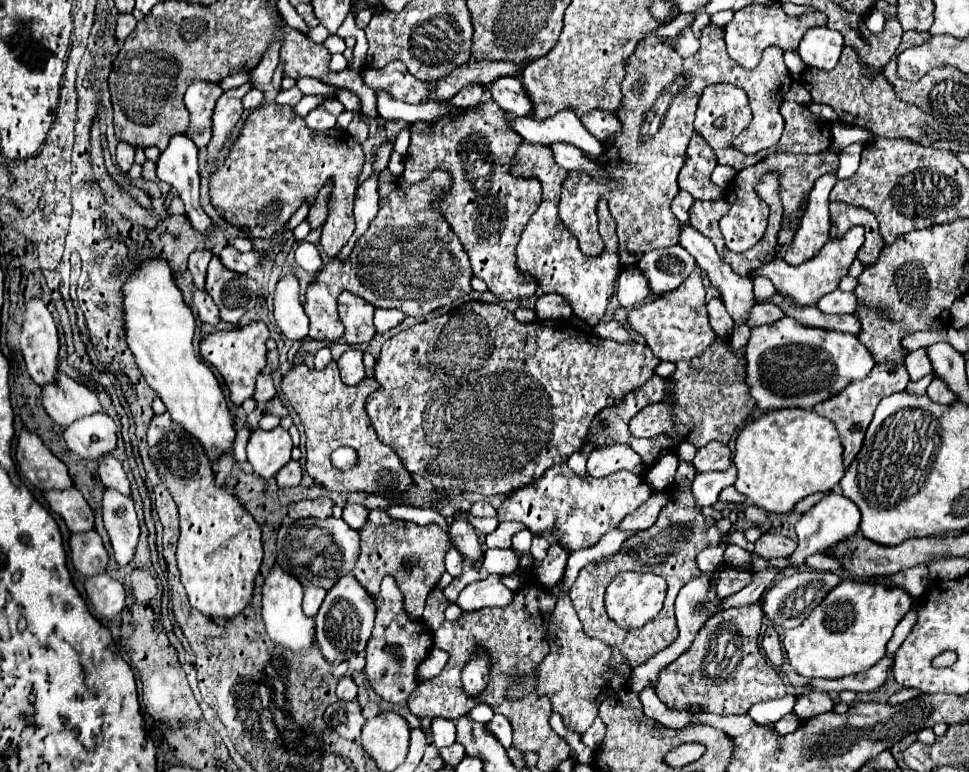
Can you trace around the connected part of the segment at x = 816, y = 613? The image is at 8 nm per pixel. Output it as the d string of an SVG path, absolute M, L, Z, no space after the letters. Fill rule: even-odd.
M847 577L795 629L781 633L791 667L807 679L841 679L873 667L885 657L885 645L911 609L911 597L901 587L887 587Z

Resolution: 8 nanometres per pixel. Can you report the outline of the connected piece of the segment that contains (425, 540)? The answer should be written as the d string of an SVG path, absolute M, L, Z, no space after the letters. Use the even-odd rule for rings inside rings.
M393 521L389 525L373 525L373 523L365 523L365 527L361 527L361 555L357 559L357 565L353 567L353 575L357 577L357 581L365 587L365 591L377 599L379 595L379 585L381 579L385 575L391 575L397 581L397 587L403 593L405 599L405 611L409 615L409 619L421 619L421 611L425 607L425 599L429 595L429 591L437 585L439 577L445 573L445 553L451 549L451 537L447 531L443 531L437 523L429 523L429 525L417 525L417 523L409 523L409 521Z

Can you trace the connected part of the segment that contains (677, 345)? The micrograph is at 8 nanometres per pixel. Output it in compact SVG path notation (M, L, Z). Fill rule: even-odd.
M701 269L695 271L677 287L677 291L665 293L659 299L637 305L627 313L627 329L641 335L655 357L661 361L679 361L693 359L703 353L715 340L716 334L709 325L709 315L705 309L705 289L701 279Z

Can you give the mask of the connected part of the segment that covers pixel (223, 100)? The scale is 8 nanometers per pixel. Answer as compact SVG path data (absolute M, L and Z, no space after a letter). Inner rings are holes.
M245 83L237 89L225 91L215 105L215 113L213 113L213 139L211 143L205 147L207 157L215 159L219 155L219 149L223 147L223 143L229 139L233 127L237 125L237 121L241 119L243 107L241 107L241 99L243 95L251 89L251 83Z

